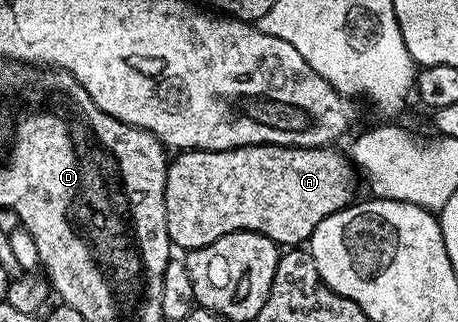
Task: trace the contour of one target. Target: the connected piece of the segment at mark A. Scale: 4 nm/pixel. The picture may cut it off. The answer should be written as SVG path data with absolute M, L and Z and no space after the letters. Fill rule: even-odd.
M253 144L252 146L240 146L232 150L208 150L200 152L197 150L182 150L178 156L169 161L166 165L166 185L164 186L164 206L166 207L166 225L170 235L171 245L175 249L193 250L203 248L216 238L224 238L224 234L229 232L259 232L268 238L272 238L274 243L279 246L302 246L309 241L310 235L328 218L328 214L336 214L341 208L346 207L355 199L354 196L354 174L356 168L345 155L343 157L337 152L337 147L327 146L324 148L297 148L287 144Z

